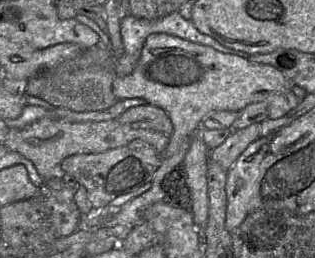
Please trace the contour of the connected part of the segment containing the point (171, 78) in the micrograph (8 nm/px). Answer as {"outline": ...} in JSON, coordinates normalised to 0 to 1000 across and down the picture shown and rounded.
{"outline":[[[479,132],[457,167],[444,225],[422,275],[397,295],[368,295],[359,357],[371,384],[457,384],[467,403],[524,426],[549,484],[530,570],[511,612],[549,601],[584,547],[635,492],[638,465],[670,430],[759,434],[797,399],[848,407],[848,461],[883,461],[943,411],[946,384],[927,353],[927,322],[883,267],[790,240],[771,225],[714,213],[670,182],[629,174],[530,132]]]}

